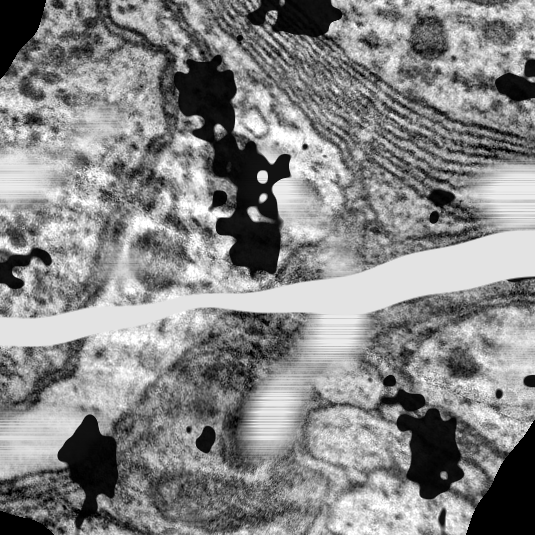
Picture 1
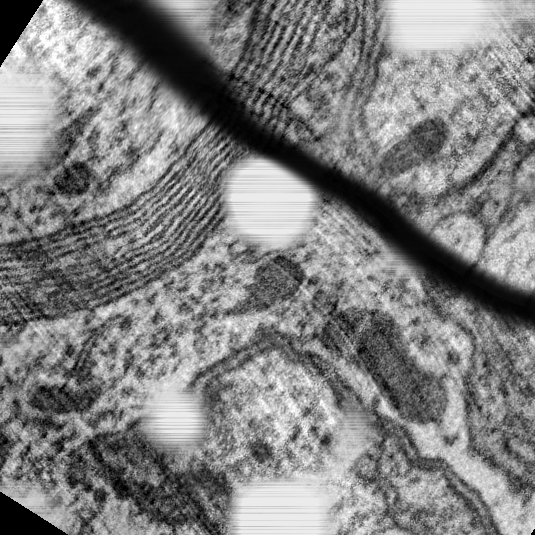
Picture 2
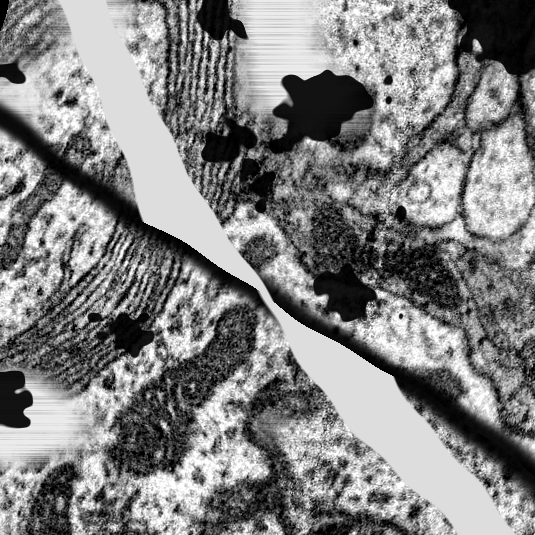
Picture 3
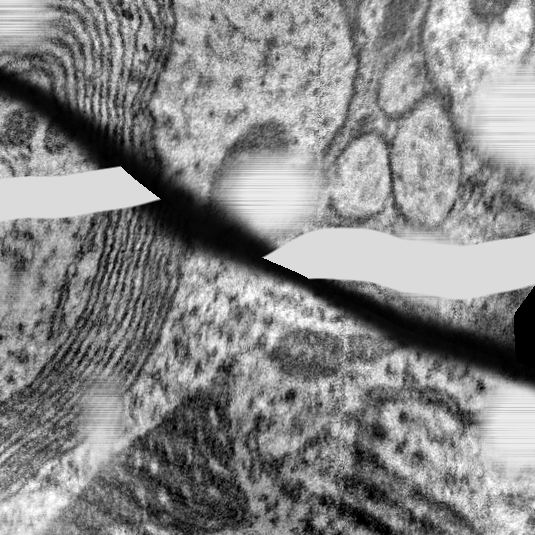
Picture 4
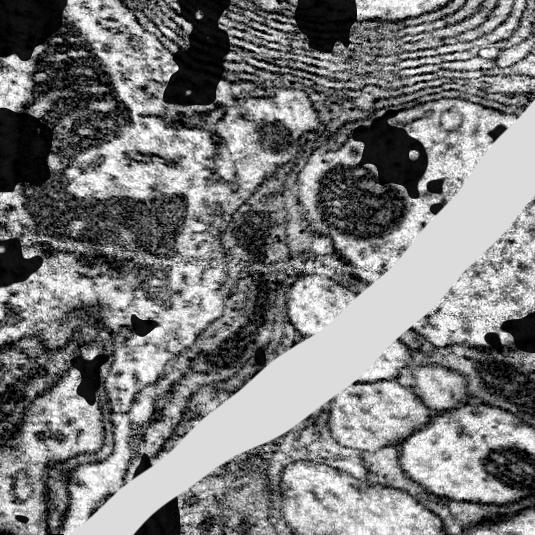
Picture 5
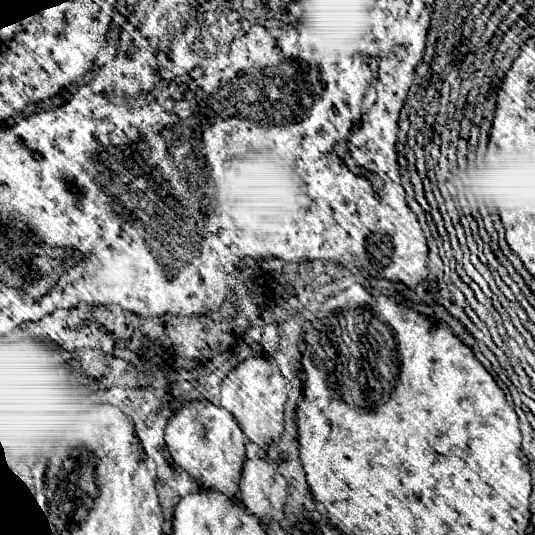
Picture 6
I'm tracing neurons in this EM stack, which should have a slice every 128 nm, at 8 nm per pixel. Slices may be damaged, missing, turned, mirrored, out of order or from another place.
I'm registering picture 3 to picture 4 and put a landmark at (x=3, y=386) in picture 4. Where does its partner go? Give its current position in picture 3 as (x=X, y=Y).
(x=6, y=311)

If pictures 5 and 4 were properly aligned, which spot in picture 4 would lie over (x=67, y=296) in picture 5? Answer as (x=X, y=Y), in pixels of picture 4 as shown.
(x=392, y=450)

